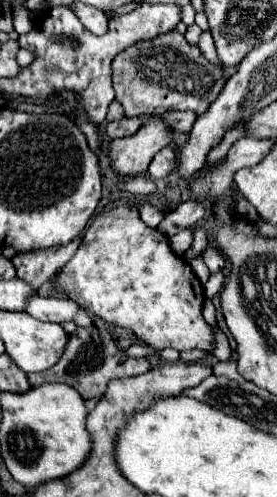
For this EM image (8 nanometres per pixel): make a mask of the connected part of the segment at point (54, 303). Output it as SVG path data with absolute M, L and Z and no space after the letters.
M31 294L25 306L25 312L31 314L37 320L47 320L47 322L63 322L63 320L73 320L77 314L79 306L69 300L69 298L43 298L39 294Z

